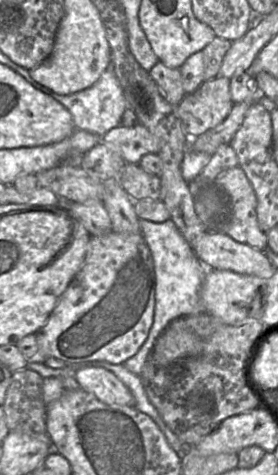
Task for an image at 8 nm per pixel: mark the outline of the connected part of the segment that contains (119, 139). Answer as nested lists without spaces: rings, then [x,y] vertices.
[[[121,125],[102,137],[102,142],[116,149],[126,163],[138,164],[147,154],[160,150],[158,139],[144,126],[126,128]]]

